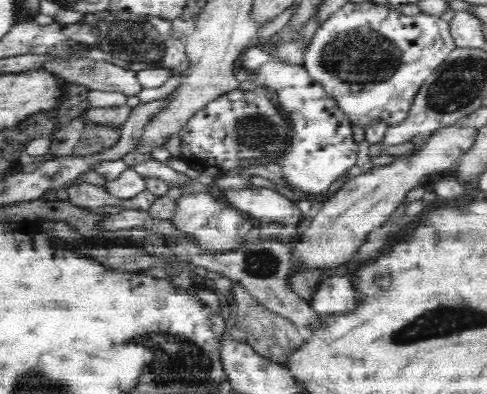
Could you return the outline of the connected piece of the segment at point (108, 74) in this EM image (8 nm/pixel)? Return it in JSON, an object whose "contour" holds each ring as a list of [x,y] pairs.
{"contour":[[[100,56],[96,61],[90,58],[54,60],[46,63],[44,70],[60,81],[74,82],[99,92],[120,92],[132,97],[132,95],[138,95],[143,88],[136,80],[136,71],[125,70],[119,65],[112,64],[111,60],[103,56]]]}

